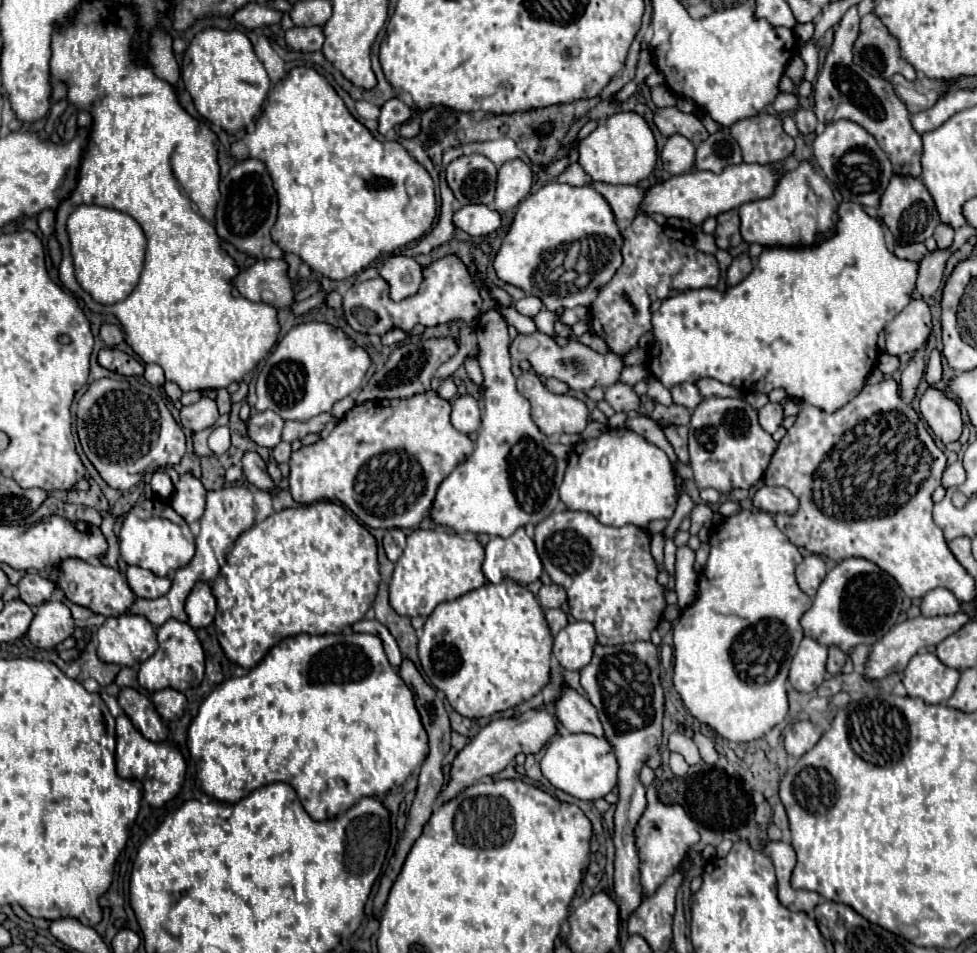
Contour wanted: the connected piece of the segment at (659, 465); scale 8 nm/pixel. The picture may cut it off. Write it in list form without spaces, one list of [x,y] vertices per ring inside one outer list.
[[[608,428],[598,438],[578,442],[568,458],[560,500],[568,510],[594,514],[602,524],[636,524],[646,528],[652,520],[670,520],[678,504],[674,468],[668,456],[632,430]]]

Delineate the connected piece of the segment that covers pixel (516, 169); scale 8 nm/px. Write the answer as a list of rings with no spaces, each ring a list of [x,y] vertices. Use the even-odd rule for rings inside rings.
[[[516,158],[502,164],[497,174],[496,198],[494,198],[496,212],[504,214],[516,208],[518,202],[528,196],[530,186],[532,186],[532,170],[528,162]]]

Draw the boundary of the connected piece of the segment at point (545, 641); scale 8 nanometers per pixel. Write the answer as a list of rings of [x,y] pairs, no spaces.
[[[502,580],[500,584],[486,582],[452,602],[438,604],[424,622],[424,634],[420,636],[418,646],[418,658],[424,674],[446,694],[450,706],[466,718],[492,716],[538,694],[550,680],[550,656],[552,634],[544,612],[536,596],[514,580]]]

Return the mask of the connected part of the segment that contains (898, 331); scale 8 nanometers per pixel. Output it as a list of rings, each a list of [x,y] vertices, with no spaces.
[[[912,300],[894,320],[886,324],[886,352],[892,356],[914,354],[920,350],[932,330],[930,308],[924,300]]]

